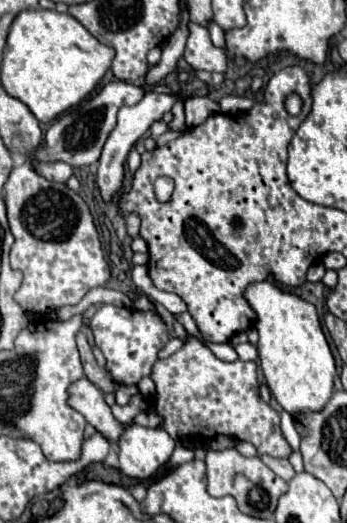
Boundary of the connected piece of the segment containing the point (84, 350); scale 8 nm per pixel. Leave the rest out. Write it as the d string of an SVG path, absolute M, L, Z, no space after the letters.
M83 331L77 333L77 347L79 347L79 353L81 353L81 363L83 363L83 369L85 369L85 375L87 379L97 385L103 393L115 393L117 391L117 383L113 383L111 375L97 365L95 357L93 357L93 351L91 351L91 345L87 343L87 337Z

